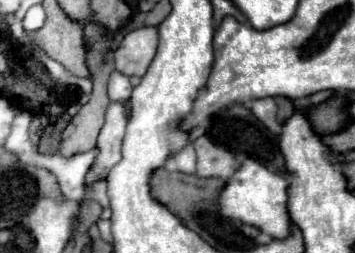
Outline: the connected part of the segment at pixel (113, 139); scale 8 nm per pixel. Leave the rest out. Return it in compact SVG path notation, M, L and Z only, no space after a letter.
M110 103L106 111L104 127L100 129L96 147L96 163L92 163L92 171L88 171L88 183L96 183L96 179L106 179L108 171L120 161L120 147L126 131L126 109L122 103Z

